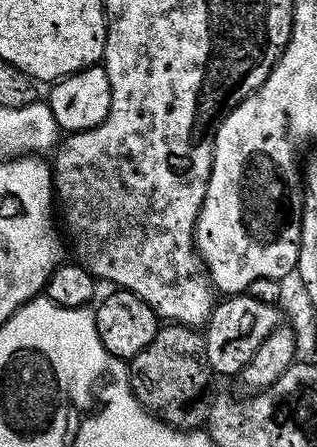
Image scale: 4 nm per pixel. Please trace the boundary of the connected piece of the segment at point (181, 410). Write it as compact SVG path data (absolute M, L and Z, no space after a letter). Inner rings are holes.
M181 323L161 326L160 332L142 349L142 353L127 360L128 380L136 400L163 423L182 431L200 429L208 418L208 386L214 372L208 364L203 334L197 328Z

